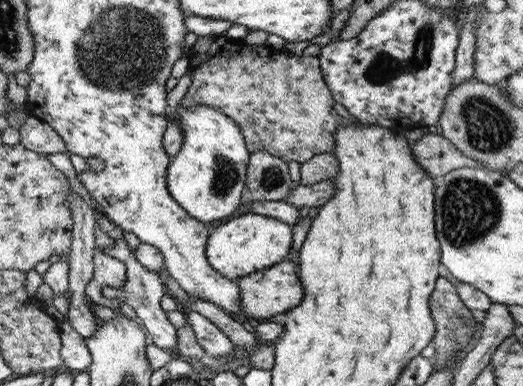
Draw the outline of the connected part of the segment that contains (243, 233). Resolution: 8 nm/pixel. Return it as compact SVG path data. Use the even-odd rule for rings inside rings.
M247 213L233 217L210 233L206 245L206 257L216 271L235 282L240 276L281 263L291 250L291 242L293 242L293 232L285 221Z

